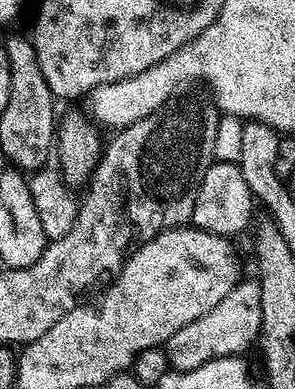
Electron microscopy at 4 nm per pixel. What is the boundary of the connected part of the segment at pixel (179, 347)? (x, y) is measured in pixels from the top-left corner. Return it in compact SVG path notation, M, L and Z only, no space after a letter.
M242 279L208 315L200 315L200 319L188 323L188 327L180 327L180 331L170 337L164 346L166 358L170 360L171 370L190 371L217 357L245 354L245 349L257 342L259 331L260 287L257 280Z

